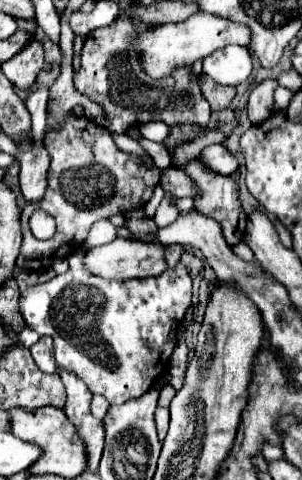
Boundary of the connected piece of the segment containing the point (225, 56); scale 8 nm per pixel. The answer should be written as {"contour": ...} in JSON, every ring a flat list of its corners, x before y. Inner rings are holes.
{"contour":[[228,45,204,59,204,75,220,85,238,87,248,81,252,73,252,57,246,47]]}

